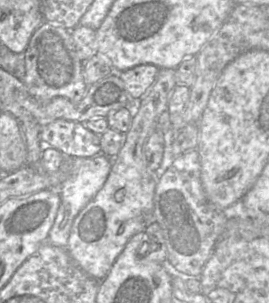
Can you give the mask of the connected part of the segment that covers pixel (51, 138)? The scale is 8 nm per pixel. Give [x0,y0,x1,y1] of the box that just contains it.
[40,119,101,157]

